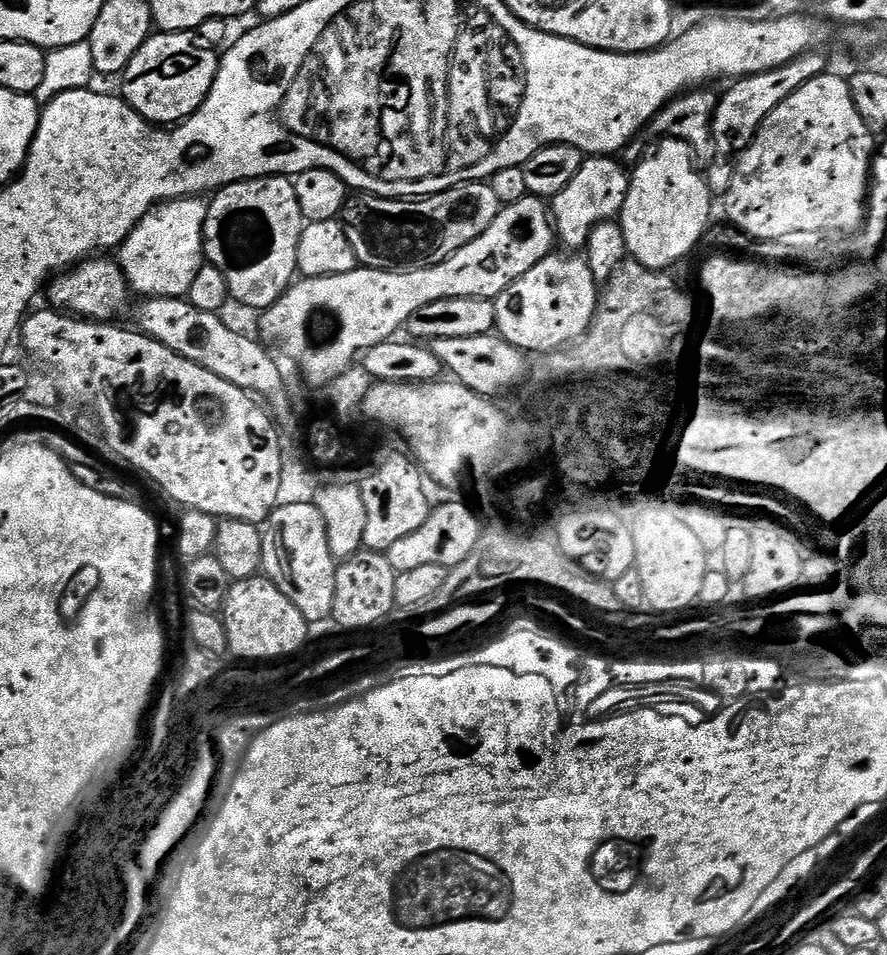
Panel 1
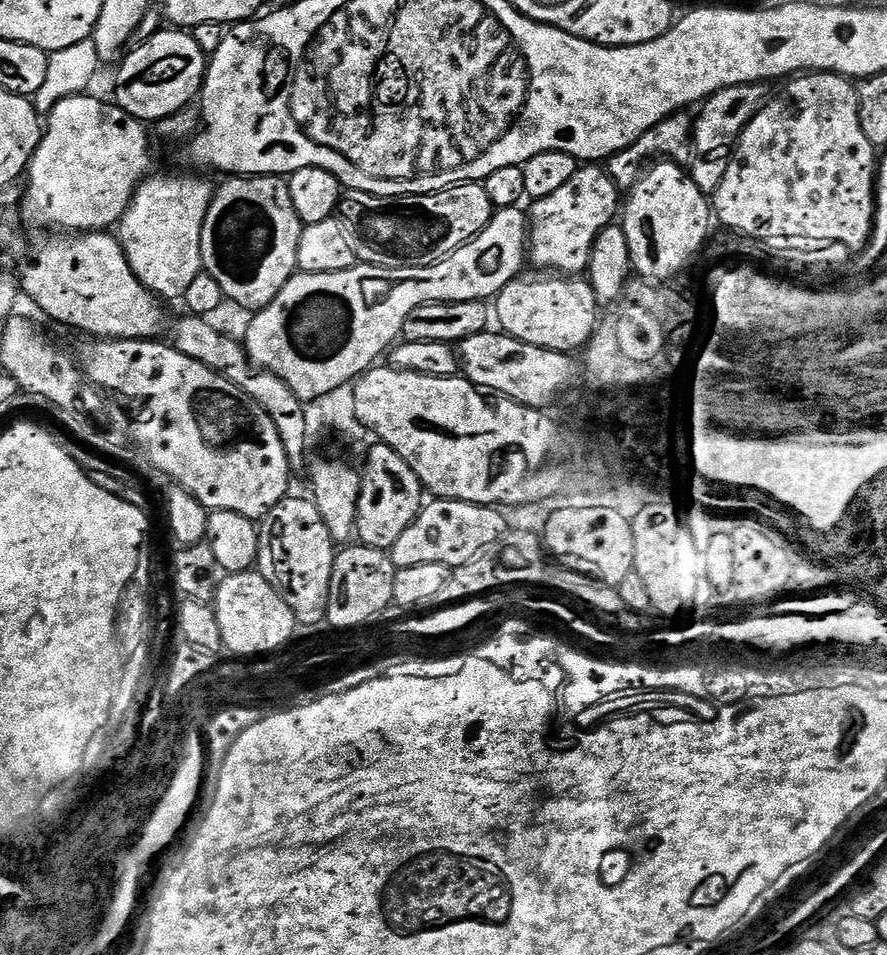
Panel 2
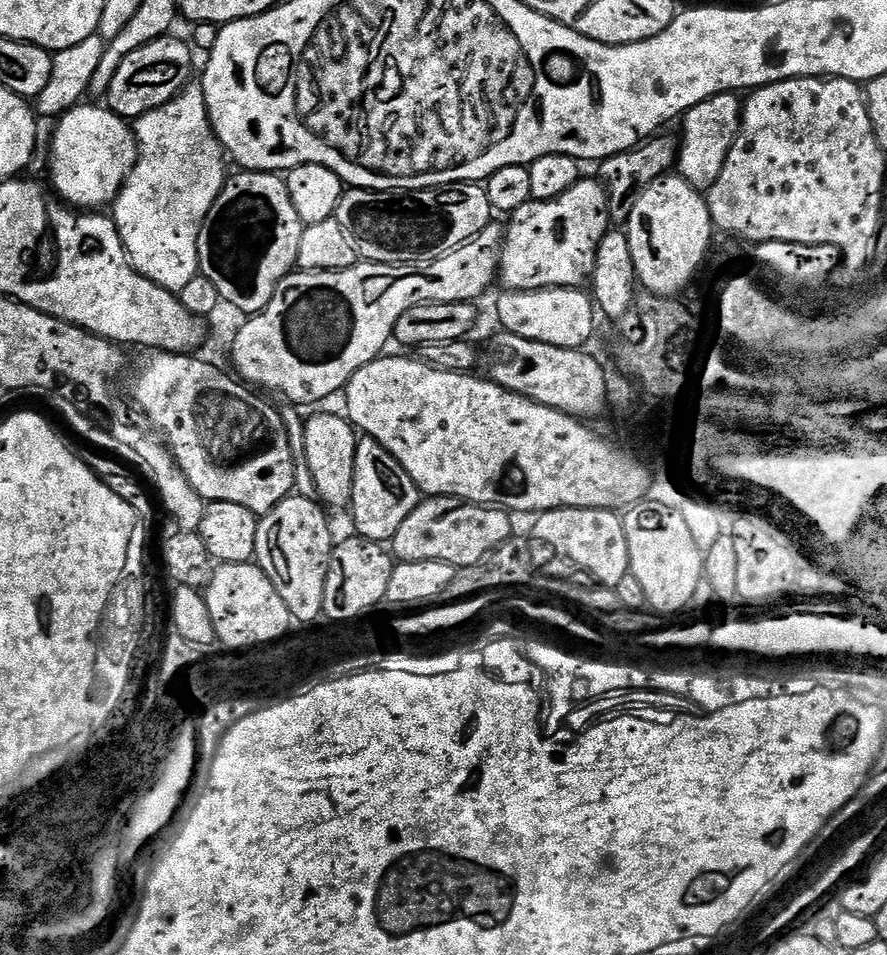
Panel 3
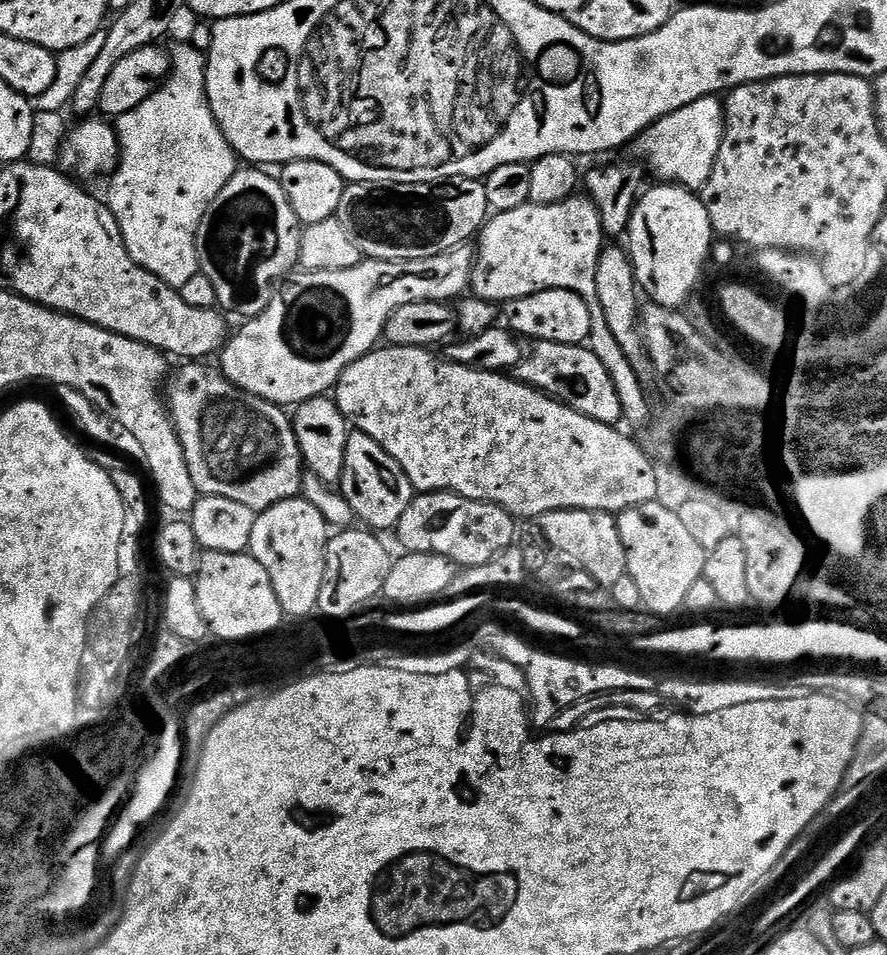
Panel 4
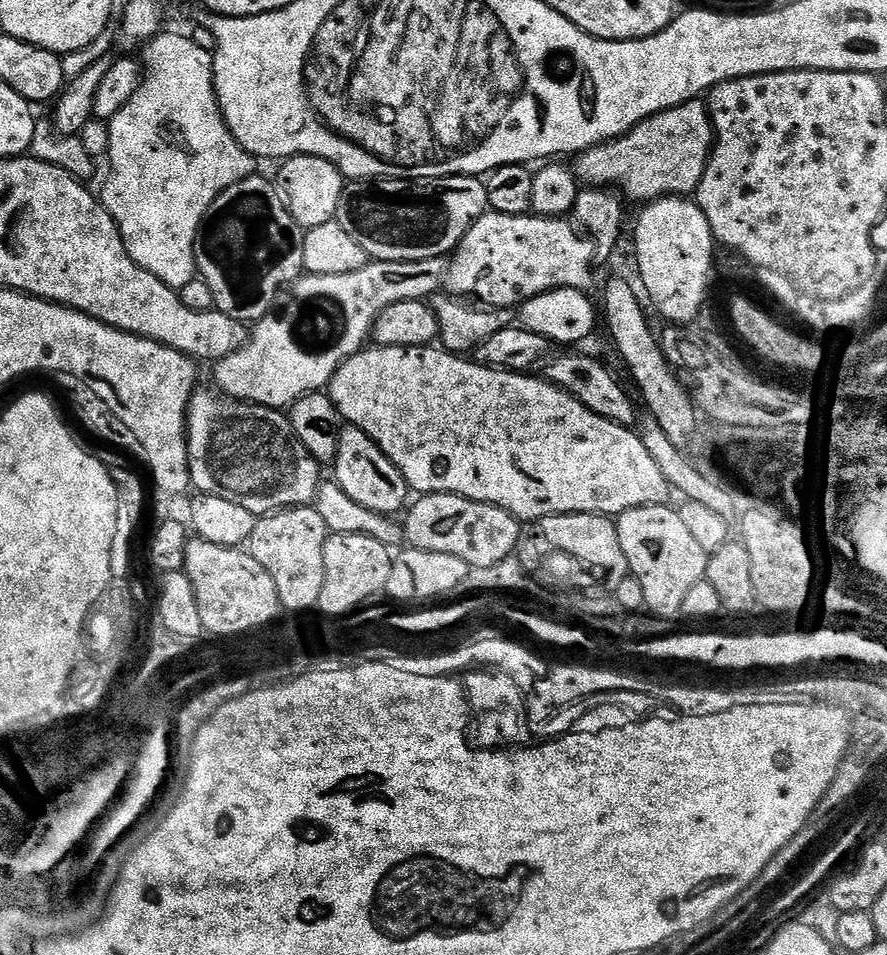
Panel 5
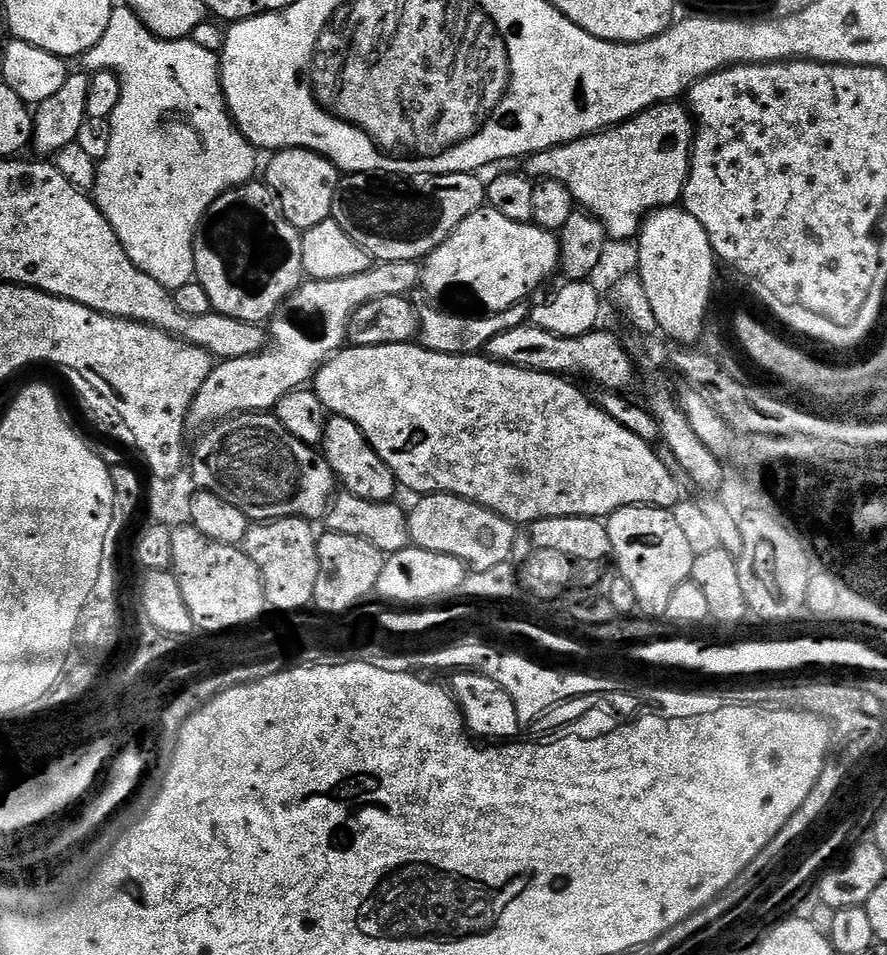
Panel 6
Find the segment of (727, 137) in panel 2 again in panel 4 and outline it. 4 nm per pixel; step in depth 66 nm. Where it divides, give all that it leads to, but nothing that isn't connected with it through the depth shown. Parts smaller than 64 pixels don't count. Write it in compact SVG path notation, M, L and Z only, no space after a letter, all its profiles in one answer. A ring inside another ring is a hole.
M720 96L698 98L674 114L666 114L640 133L630 145L635 159L646 163L647 171L653 181L661 184L678 184L690 192L703 192L710 174L714 171L714 162L724 137L724 106Z

